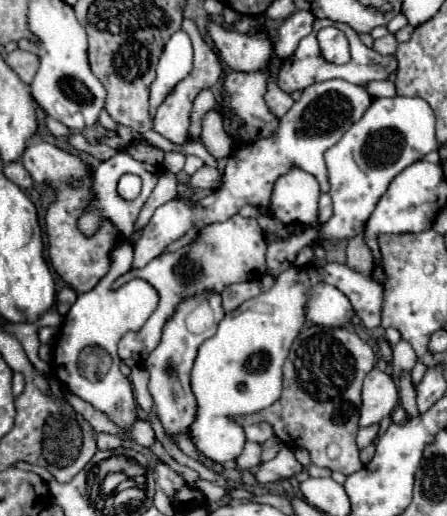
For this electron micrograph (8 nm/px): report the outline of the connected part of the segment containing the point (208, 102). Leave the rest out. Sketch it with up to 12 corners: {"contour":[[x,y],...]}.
{"contour":[[201,90],[191,108],[189,138],[201,136],[203,118],[215,110],[213,92]]}

